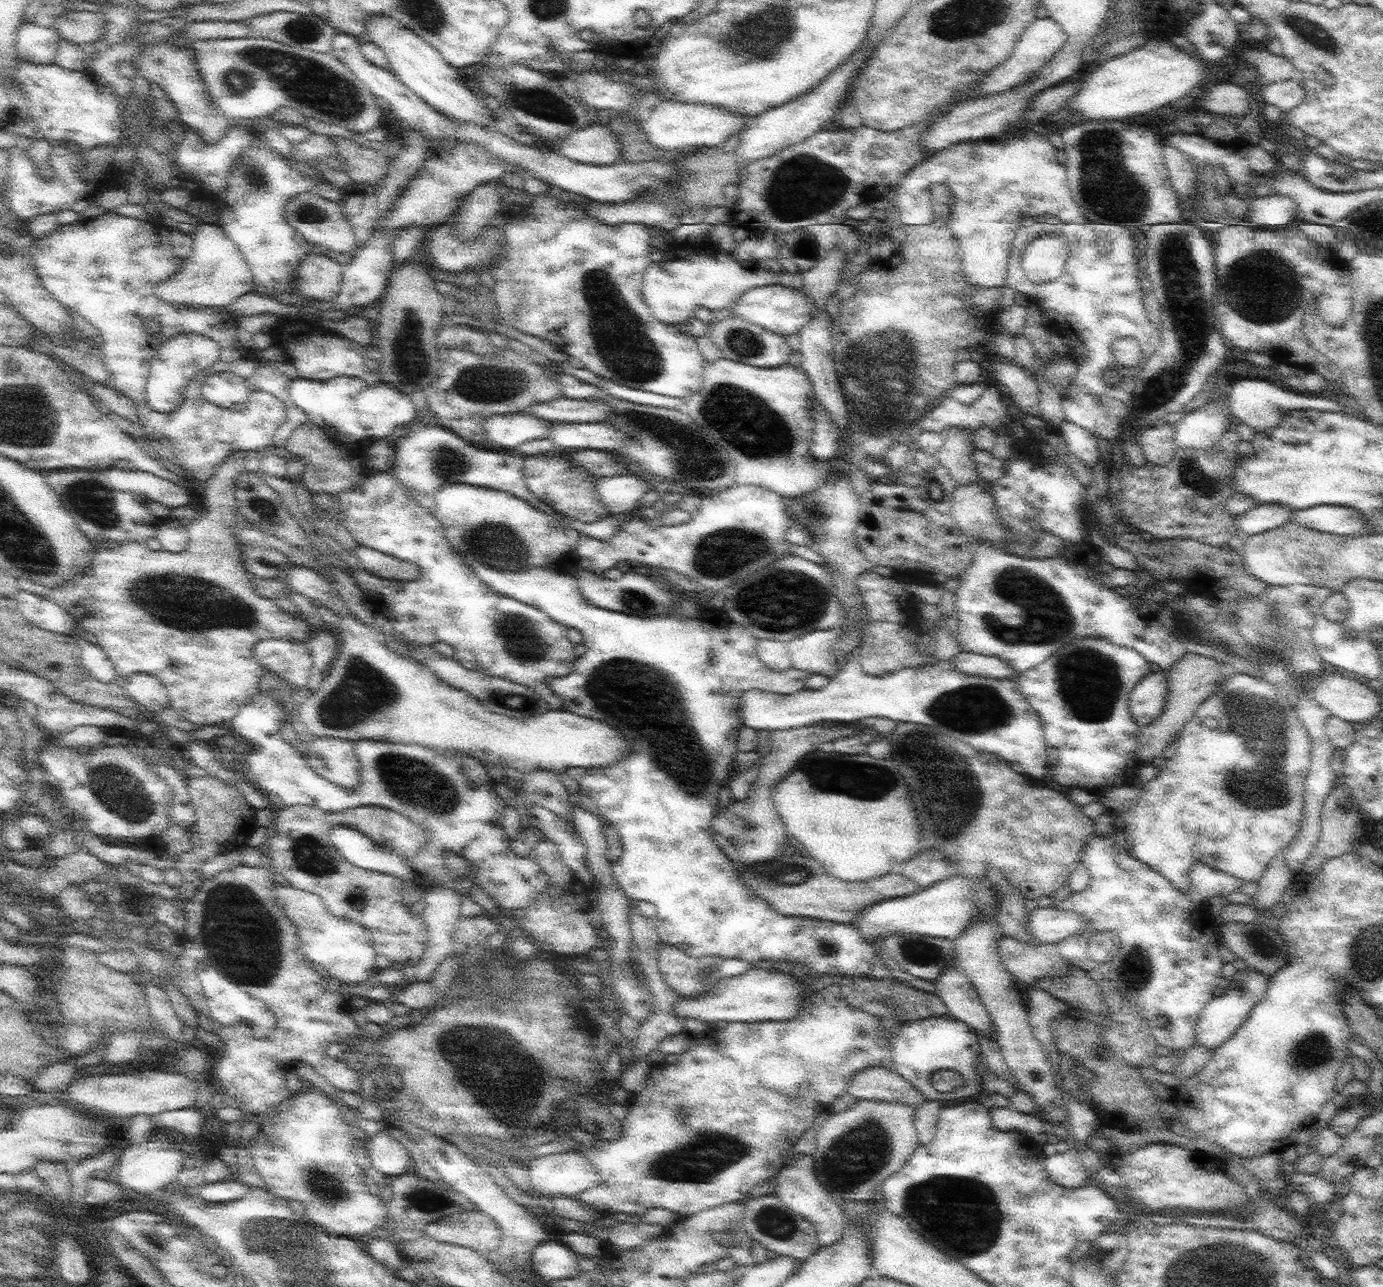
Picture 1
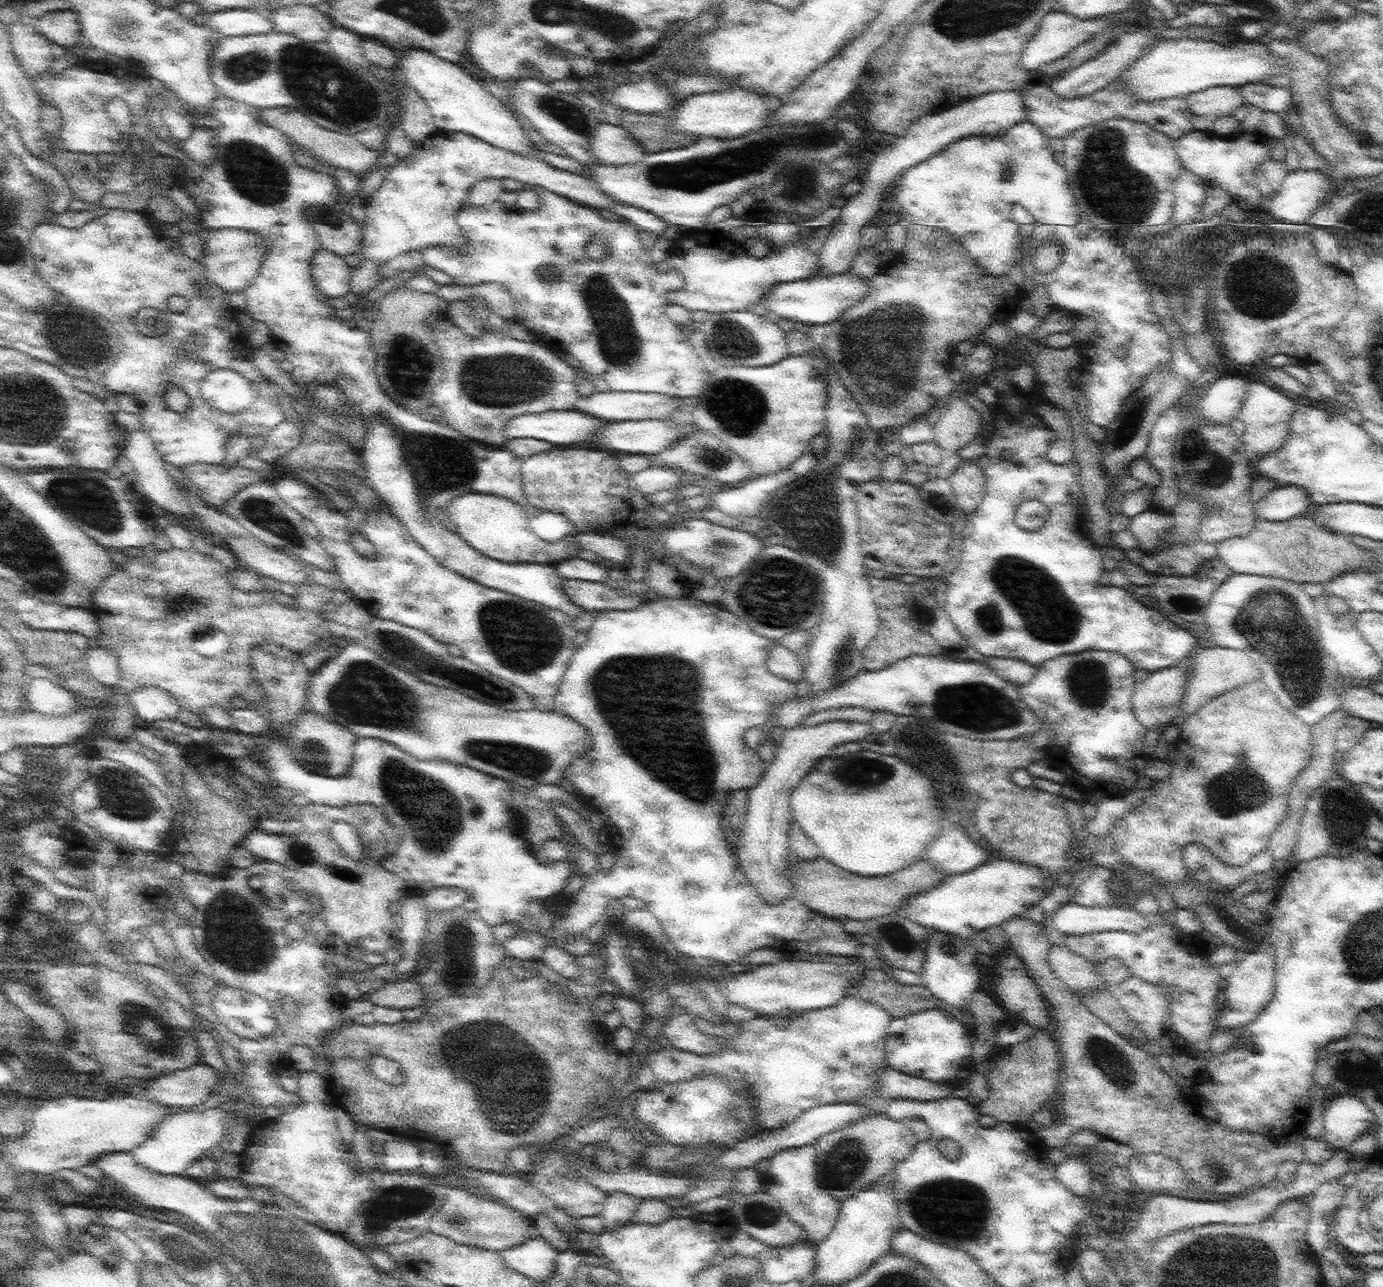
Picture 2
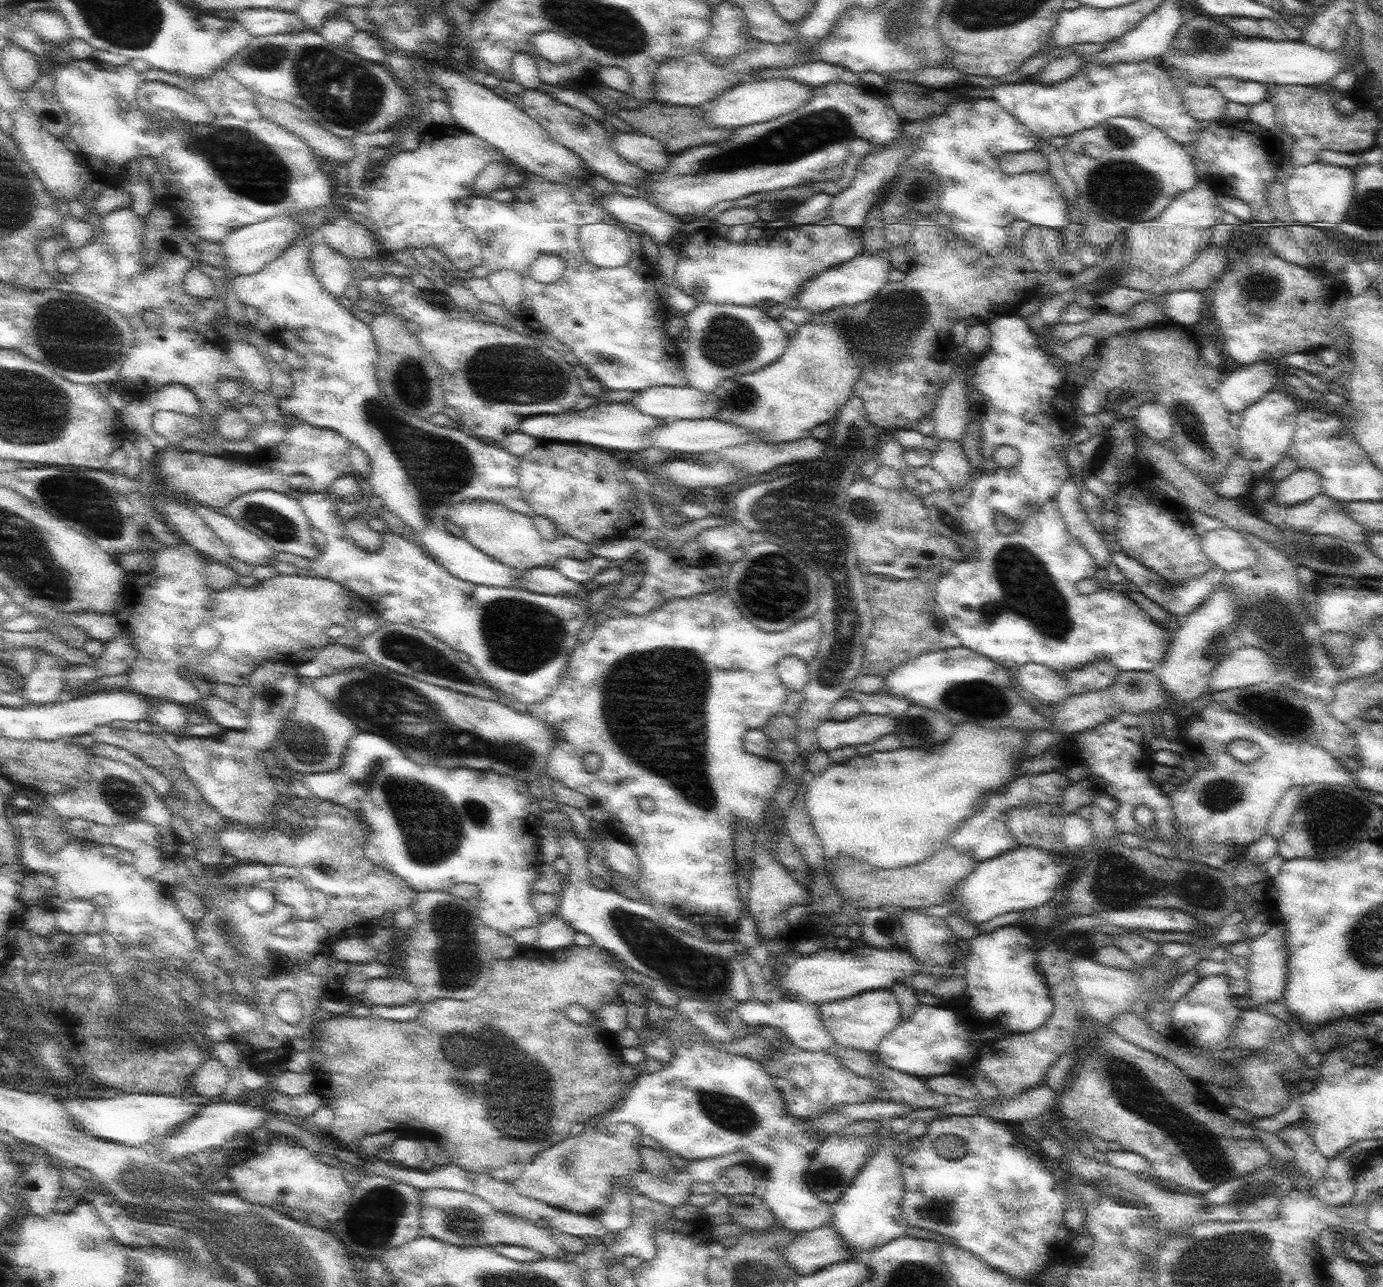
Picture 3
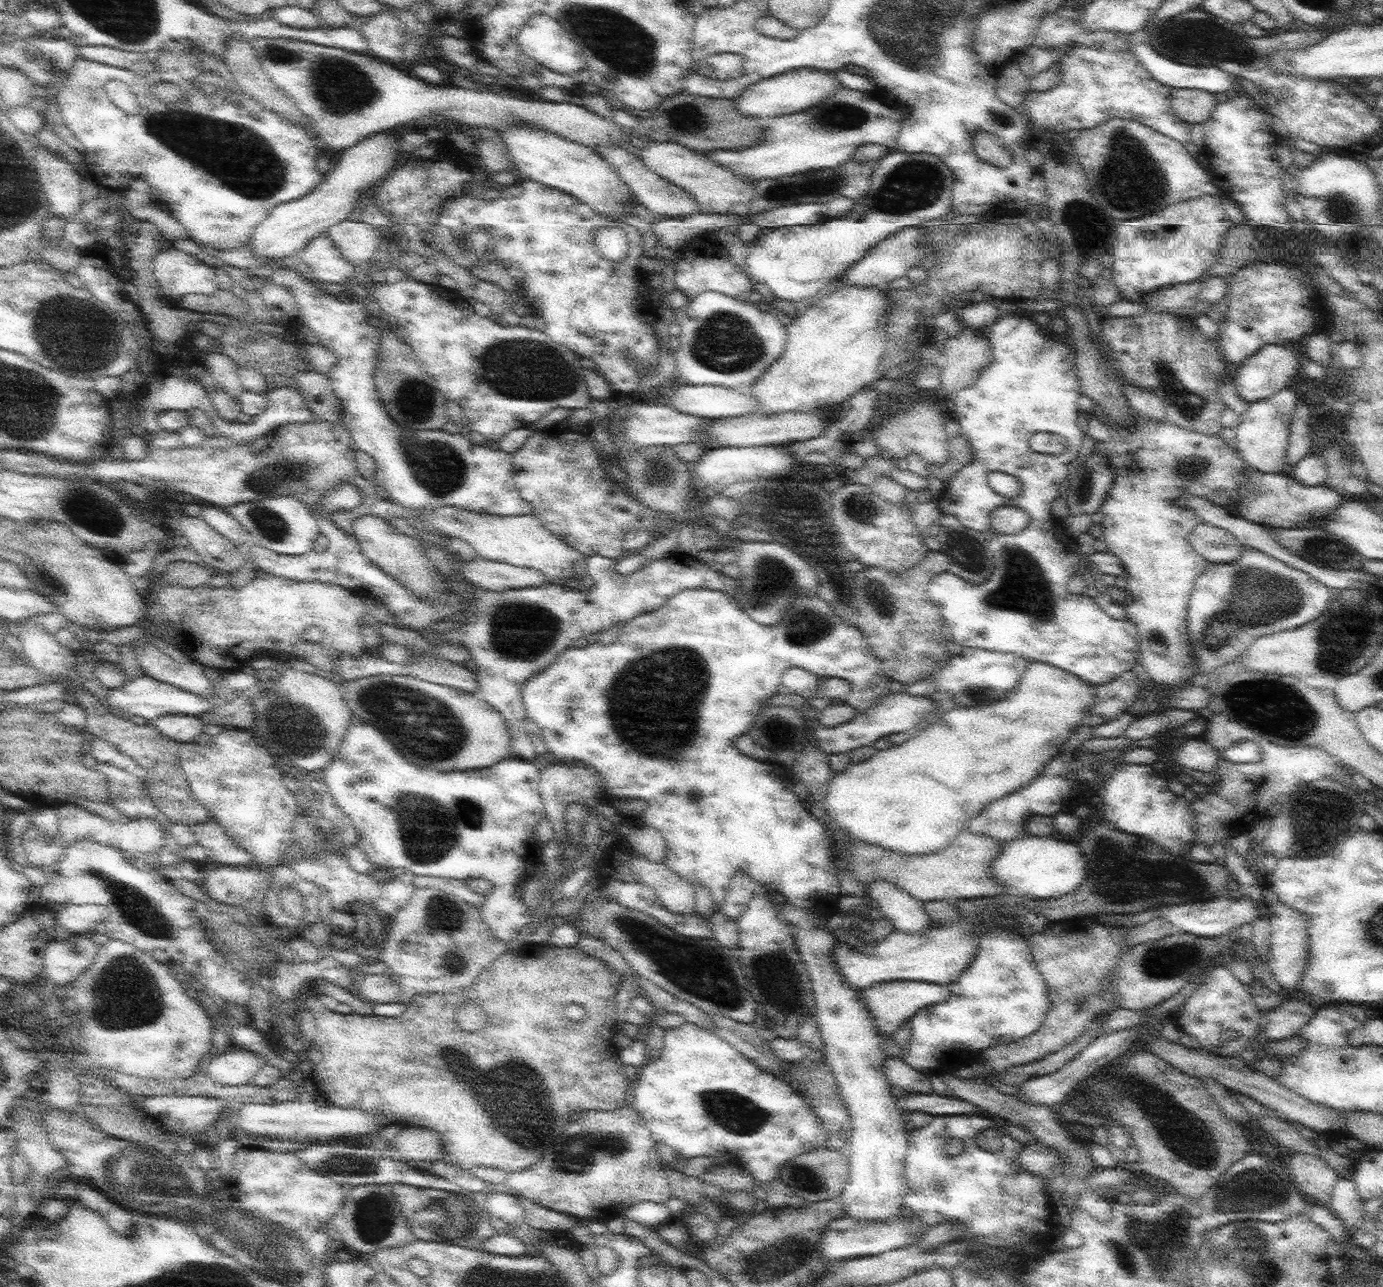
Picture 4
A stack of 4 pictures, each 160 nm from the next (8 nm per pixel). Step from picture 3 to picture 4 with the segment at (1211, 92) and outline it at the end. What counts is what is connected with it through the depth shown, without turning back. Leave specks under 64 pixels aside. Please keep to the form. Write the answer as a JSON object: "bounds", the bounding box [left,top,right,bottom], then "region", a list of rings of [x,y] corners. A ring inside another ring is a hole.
{"bounds":[1171,88,1218,124],"region":[[[1175,88],[1171,92],[1171,107],[1179,119],[1190,124],[1202,124],[1213,115],[1218,100],[1214,93],[1198,89]]]}

